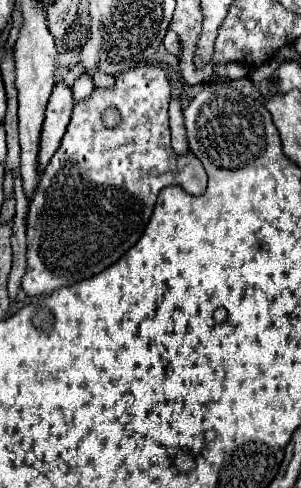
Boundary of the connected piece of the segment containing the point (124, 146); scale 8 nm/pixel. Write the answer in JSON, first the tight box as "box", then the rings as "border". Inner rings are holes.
{"box":[21,66,207,296],"border":[[[139,66],[139,68],[131,68],[123,74],[117,76],[115,84],[111,88],[95,88],[93,94],[81,102],[75,104],[73,108],[73,116],[71,116],[71,122],[67,126],[67,132],[61,140],[61,146],[57,148],[57,152],[53,154],[51,162],[47,164],[45,172],[41,174],[41,182],[35,190],[35,196],[33,196],[33,202],[29,206],[29,226],[27,226],[27,270],[25,270],[25,276],[23,276],[23,282],[21,282],[21,288],[25,290],[25,294],[29,296],[39,296],[39,294],[51,294],[53,290],[57,288],[63,288],[63,286],[71,286],[75,282],[81,282],[81,280],[87,280],[99,272],[103,272],[105,268],[109,268],[111,264],[115,264],[139,238],[141,234],[145,232],[145,226],[151,218],[151,212],[153,212],[153,206],[155,206],[155,200],[157,200],[157,194],[165,188],[165,186],[171,186],[171,184],[179,184],[183,186],[185,192],[193,194],[193,196],[199,196],[205,192],[207,188],[207,174],[203,170],[203,164],[195,158],[193,152],[187,152],[187,154],[175,154],[173,148],[171,148],[171,138],[169,138],[169,116],[167,116],[167,108],[169,108],[169,98],[171,98],[171,86],[169,86],[169,78],[165,74],[163,68],[159,66]],[[107,108],[115,108],[119,110],[119,124],[117,126],[103,126],[103,110]]]}

